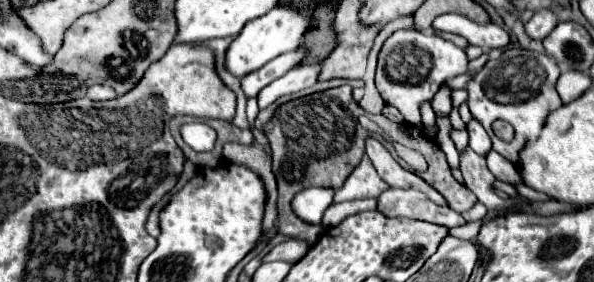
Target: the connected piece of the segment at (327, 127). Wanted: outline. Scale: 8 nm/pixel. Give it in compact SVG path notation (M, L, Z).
M343 85L337 89L327 89L327 91L319 91L319 93L311 93L293 101L283 103L273 119L265 125L265 135L269 137L271 149L273 149L273 173L277 177L277 185L279 185L279 233L281 235L293 235L297 239L307 241L309 247L313 247L321 233L325 231L323 225L317 225L317 233L313 233L313 225L305 223L303 219L299 219L293 209L291 209L291 201L293 197L307 189L307 187L333 187L339 189L345 179L351 175L351 171L361 163L363 151L365 151L365 141L363 137L369 135L367 129L363 129L359 125L359 115L363 115L365 111L359 107L359 103L353 99L351 95L351 87Z

